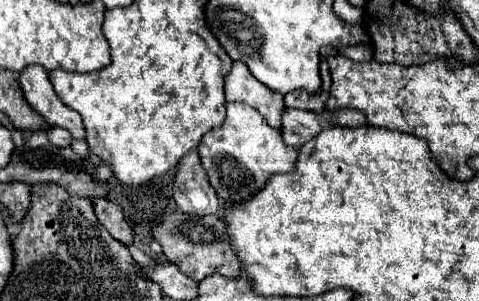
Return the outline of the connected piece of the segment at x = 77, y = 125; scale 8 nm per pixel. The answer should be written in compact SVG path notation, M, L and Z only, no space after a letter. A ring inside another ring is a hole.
M26 66L26 70L18 76L18 82L30 108L36 110L50 126L66 128L74 138L84 138L80 114L62 104L42 66Z

